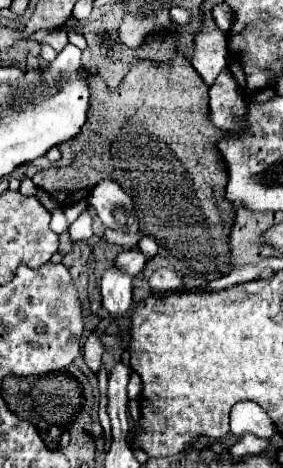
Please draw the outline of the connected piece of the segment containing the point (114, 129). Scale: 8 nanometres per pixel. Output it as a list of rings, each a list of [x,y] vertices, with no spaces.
[[[174,52],[168,64],[134,60],[116,90],[92,90],[88,124],[84,124],[72,140],[58,144],[62,156],[72,158],[72,162],[66,168],[40,170],[32,180],[60,206],[70,206],[88,198],[90,190],[100,184],[100,180],[116,180],[124,192],[132,196],[140,218],[140,232],[156,240],[160,256],[172,256],[196,274],[224,272],[230,262],[228,232],[234,222],[234,208],[228,200],[224,200],[226,168],[216,150],[216,142],[222,136],[222,130],[208,120],[208,84],[200,78],[184,54]]]

